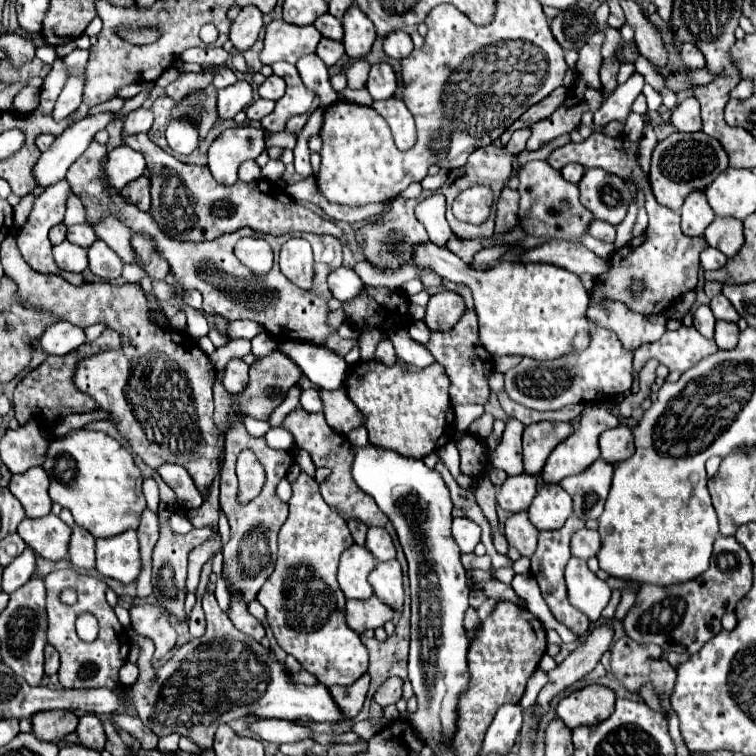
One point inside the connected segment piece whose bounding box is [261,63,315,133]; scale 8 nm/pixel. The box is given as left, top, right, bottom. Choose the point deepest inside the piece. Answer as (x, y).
(297, 100)

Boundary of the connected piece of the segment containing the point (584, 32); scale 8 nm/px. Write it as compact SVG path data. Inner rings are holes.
M569 7L551 19L551 31L565 51L579 51L597 31L595 15L587 7Z

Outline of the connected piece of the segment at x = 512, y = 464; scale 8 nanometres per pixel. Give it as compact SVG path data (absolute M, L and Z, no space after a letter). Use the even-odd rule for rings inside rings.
M511 419L505 427L501 445L489 459L493 467L504 470L508 476L523 473L522 433L523 423Z

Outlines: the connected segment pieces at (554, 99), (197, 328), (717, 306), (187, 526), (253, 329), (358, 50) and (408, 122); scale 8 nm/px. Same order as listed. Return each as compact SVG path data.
M559 87L559 89L553 91L549 97L545 97L545 99L539 101L537 105L529 107L529 109L527 109L511 127L507 127L507 131L501 135L501 145L505 145L505 143L509 141L509 137L511 137L513 131L523 129L523 127L531 127L533 123L549 117L549 115L565 101L565 97L567 97L567 89L565 89L565 87Z
M181 303L181 307L187 313L187 329L189 329L189 335L195 337L195 339L205 337L209 333L209 329L211 329L209 327L209 321L205 319L205 315L199 313L199 311L189 311L189 307L185 307L183 303Z
M721 293L711 299L709 307L711 307L715 319L723 319L723 321L731 321L731 323L737 323L739 321L739 315L737 315L735 307L731 307L729 299L725 299Z
M173 515L169 519L169 527L175 531L175 533L189 533L193 529L191 521L187 517L179 517L179 515Z
M229 321L225 331L229 339L253 339L257 333L263 333L263 327L253 321Z
M353 3L343 15L343 29L345 29L345 53L353 59L365 57L375 41L375 27L373 21Z
M391 97L391 99L385 99L385 101L373 101L371 107L381 117L385 117L385 121L389 123L389 127L393 131L395 145L401 151L407 151L415 145L417 131L415 131L413 115L409 113L409 109L405 107L405 103L399 97Z

